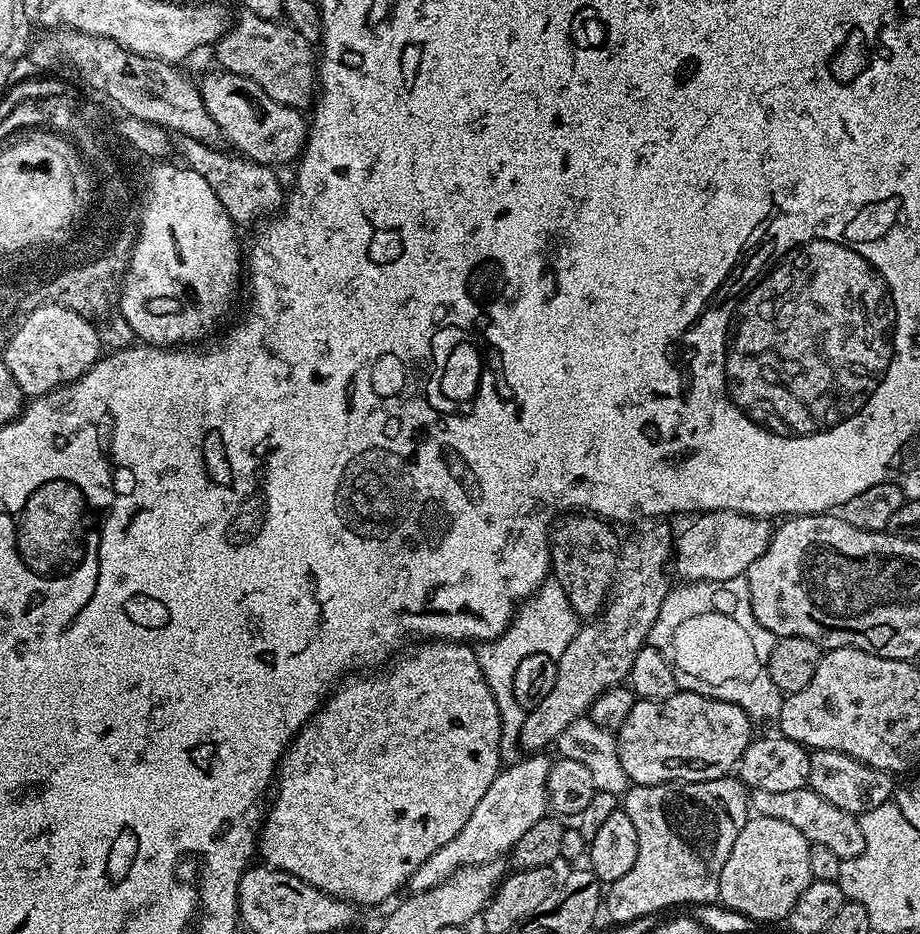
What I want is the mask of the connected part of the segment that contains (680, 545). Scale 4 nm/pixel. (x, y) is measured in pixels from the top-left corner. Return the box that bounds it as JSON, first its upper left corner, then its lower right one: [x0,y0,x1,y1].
[674,512,774,582]

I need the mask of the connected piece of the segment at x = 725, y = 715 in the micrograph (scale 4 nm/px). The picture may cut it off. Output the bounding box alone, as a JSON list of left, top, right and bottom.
[615,690,754,784]

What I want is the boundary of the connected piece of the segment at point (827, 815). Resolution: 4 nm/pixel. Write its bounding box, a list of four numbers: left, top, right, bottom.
[750,786,866,860]

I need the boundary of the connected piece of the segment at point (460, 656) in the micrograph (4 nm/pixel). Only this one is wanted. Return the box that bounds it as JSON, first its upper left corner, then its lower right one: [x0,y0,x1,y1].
[258,638,502,906]

